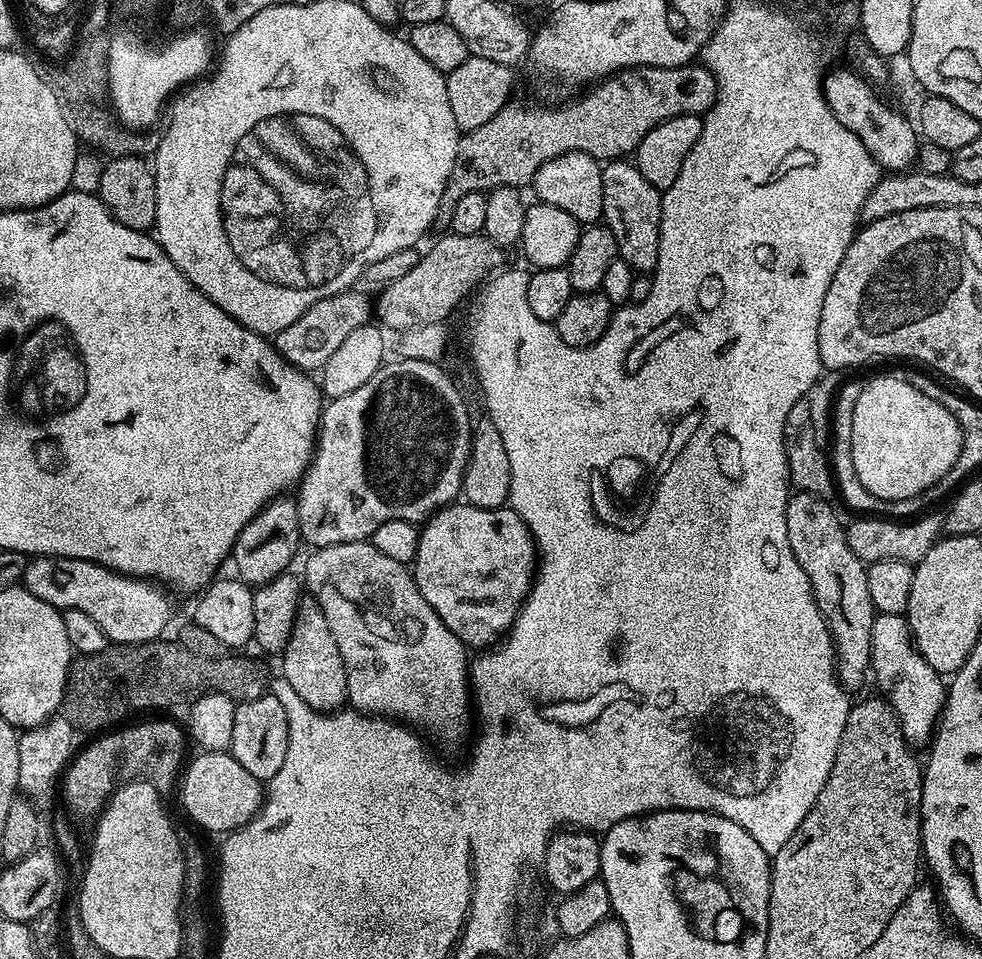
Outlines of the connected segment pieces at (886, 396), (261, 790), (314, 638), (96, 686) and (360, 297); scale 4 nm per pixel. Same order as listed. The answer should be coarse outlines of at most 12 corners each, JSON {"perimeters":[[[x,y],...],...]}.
{"perimeters":[[[903,375],[856,393],[858,482],[910,500],[958,462],[950,410]],[[201,751],[180,804],[208,832],[260,813],[265,785],[231,751]],[[301,595],[282,679],[314,710],[345,707],[338,642]],[[168,638],[109,643],[68,671],[62,714],[100,734],[193,694],[243,702],[270,676]],[[349,290],[322,298],[274,338],[295,368],[319,373],[369,323],[374,304]]]}

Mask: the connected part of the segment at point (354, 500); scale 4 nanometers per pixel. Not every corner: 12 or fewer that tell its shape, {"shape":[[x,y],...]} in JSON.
{"shape":[[436,360],[328,400],[298,485],[313,549],[461,495],[474,416]]}

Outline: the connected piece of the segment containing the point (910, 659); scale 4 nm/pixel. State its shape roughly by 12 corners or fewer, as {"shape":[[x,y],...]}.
{"shape":[[877,615],[871,675],[913,746],[944,712],[945,677],[904,616]]}

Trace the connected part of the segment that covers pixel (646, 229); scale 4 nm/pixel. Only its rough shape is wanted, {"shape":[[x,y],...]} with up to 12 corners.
{"shape":[[627,159],[602,174],[603,223],[619,259],[651,274],[661,189]]}

